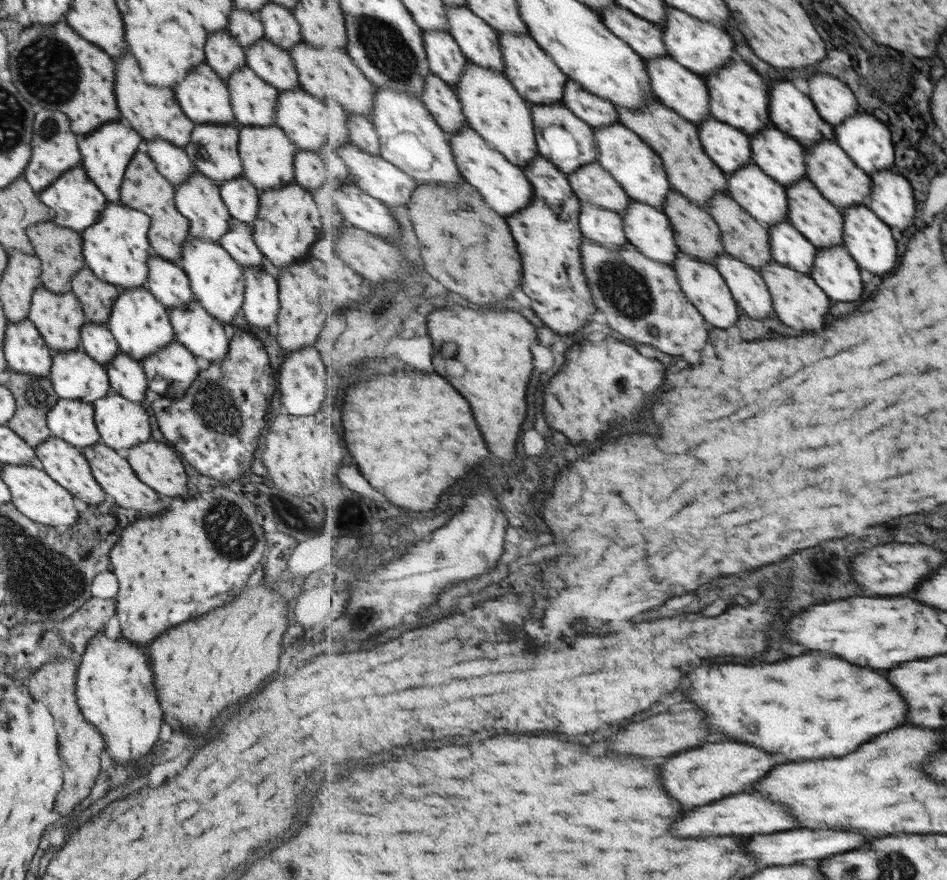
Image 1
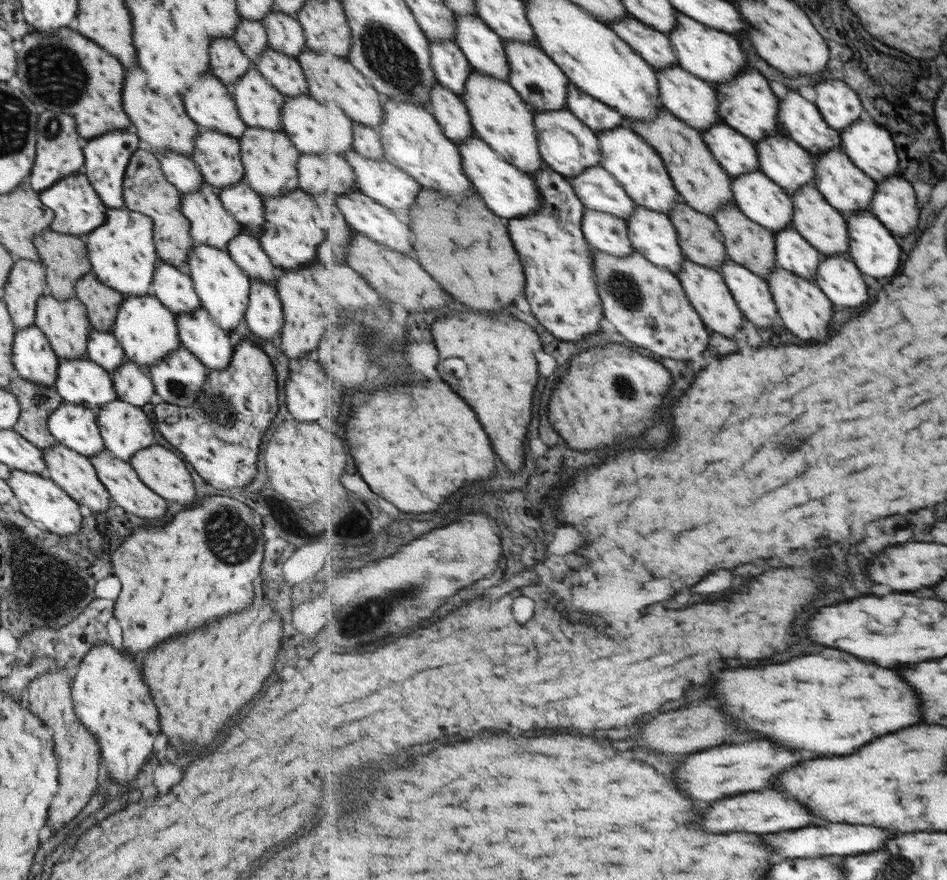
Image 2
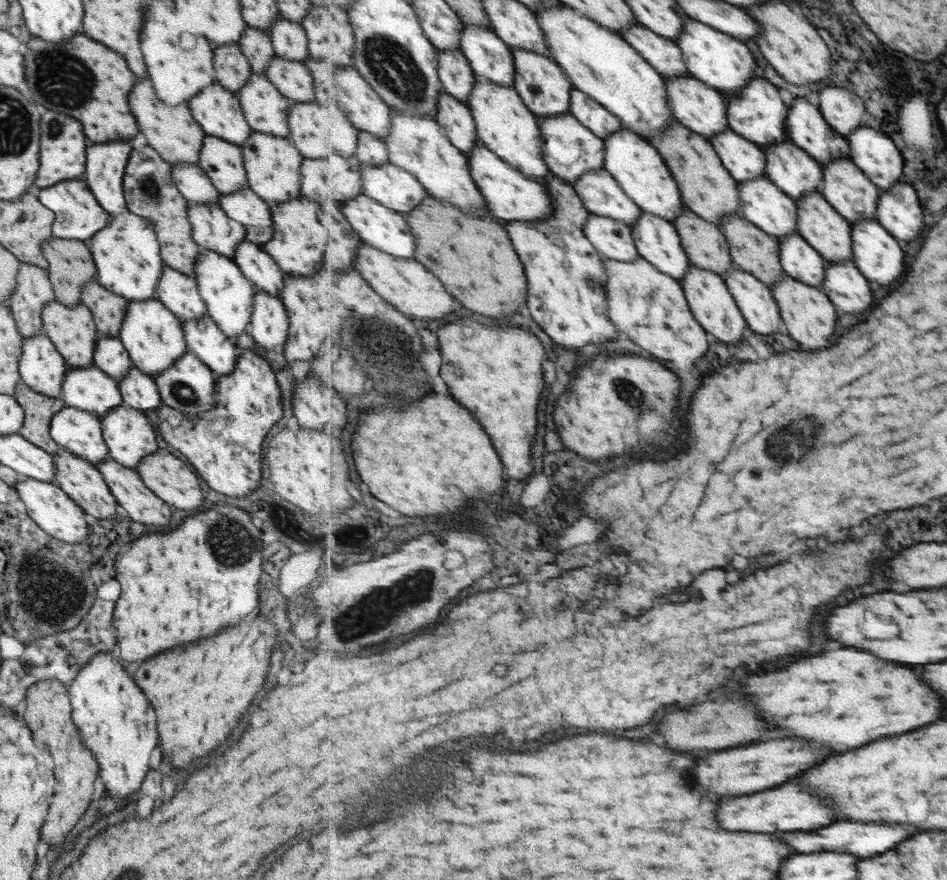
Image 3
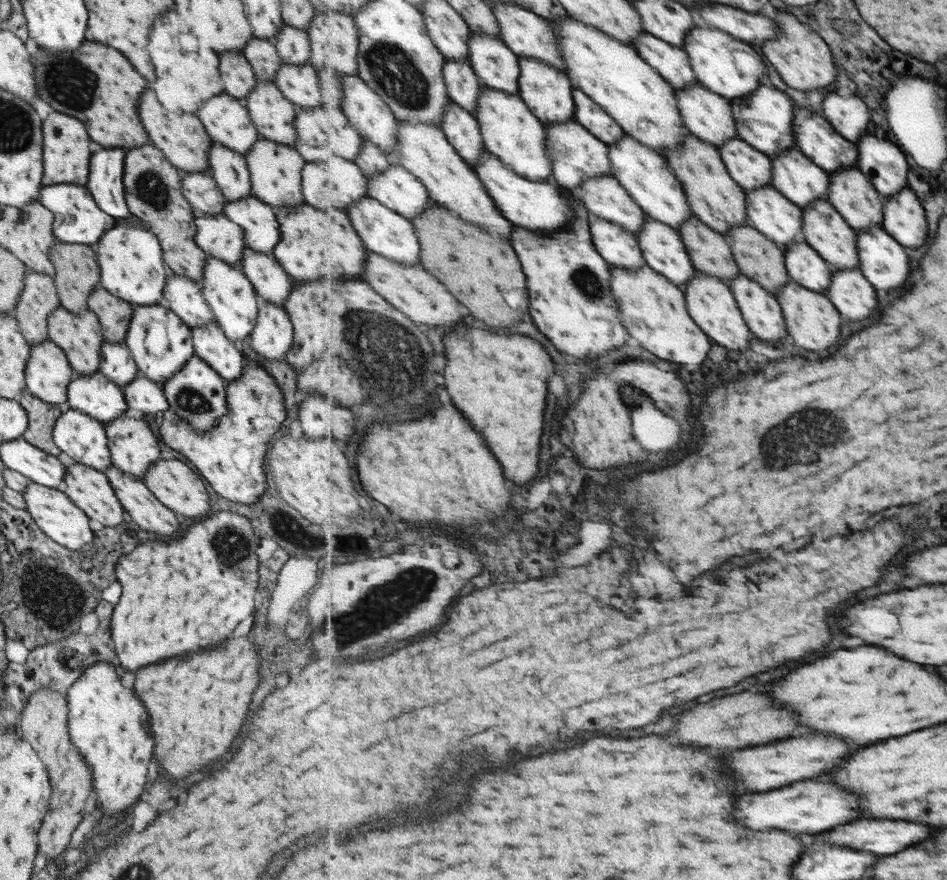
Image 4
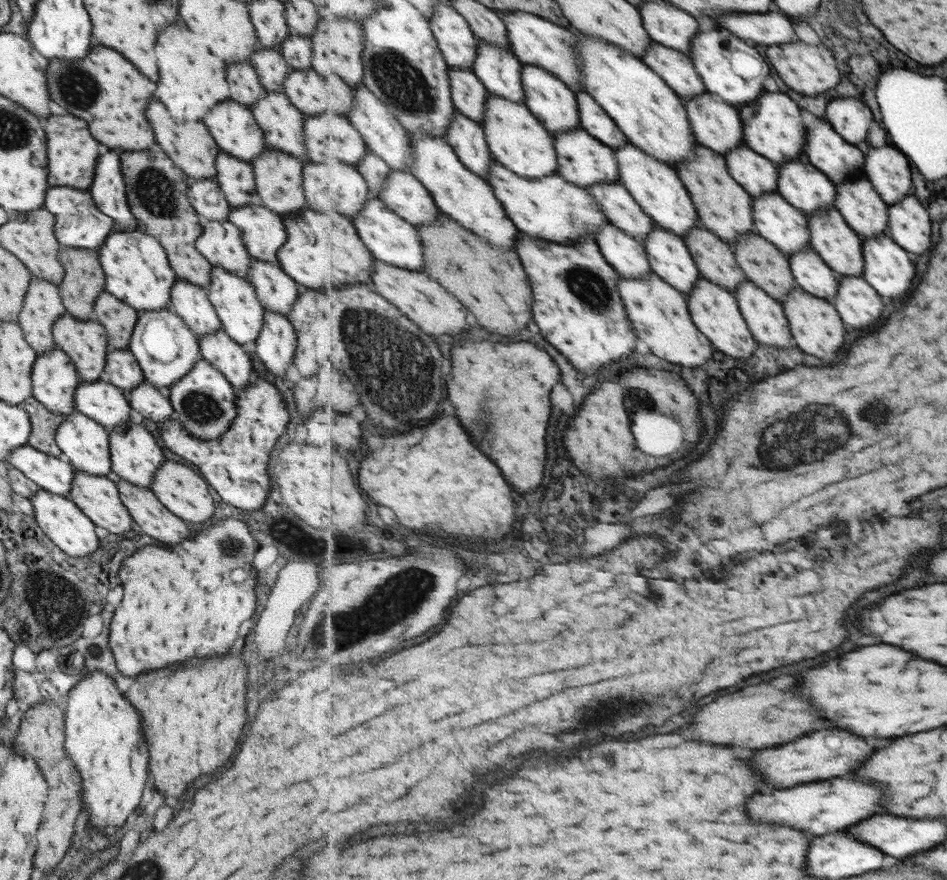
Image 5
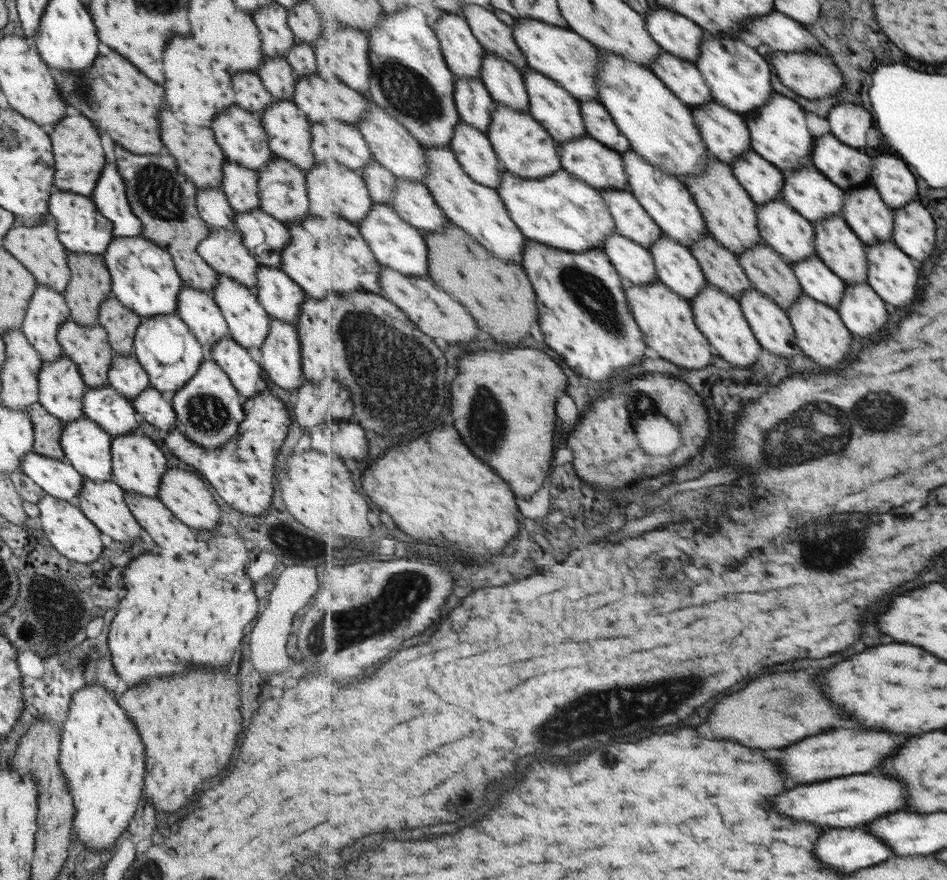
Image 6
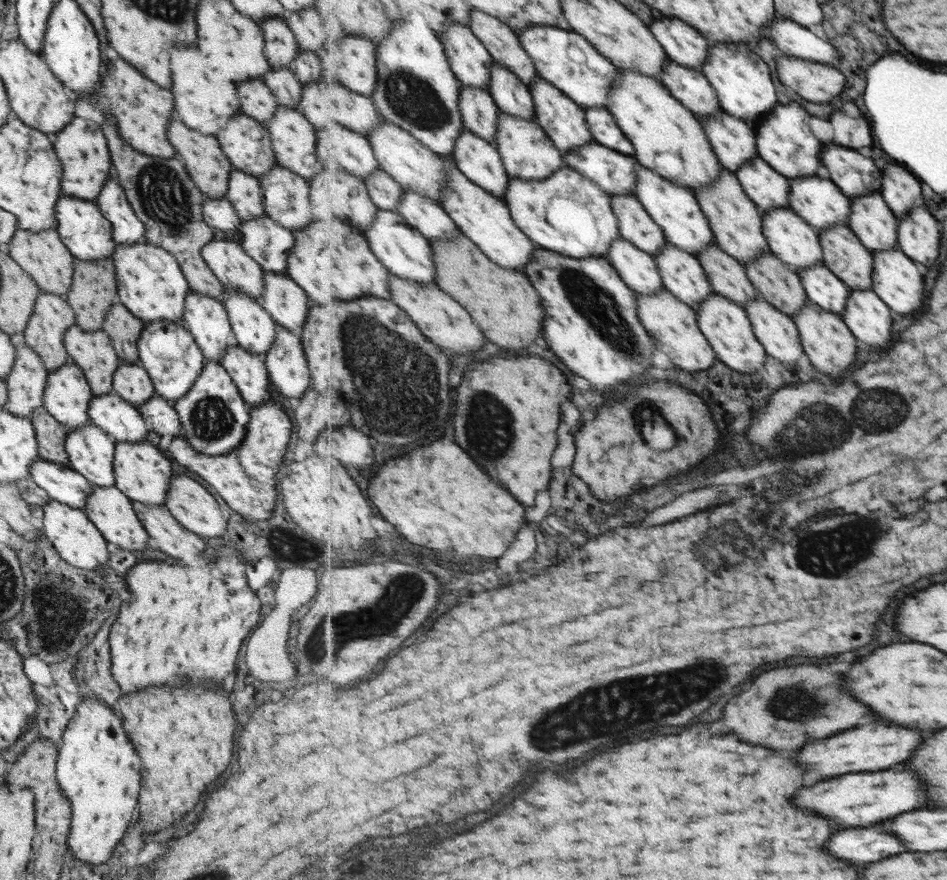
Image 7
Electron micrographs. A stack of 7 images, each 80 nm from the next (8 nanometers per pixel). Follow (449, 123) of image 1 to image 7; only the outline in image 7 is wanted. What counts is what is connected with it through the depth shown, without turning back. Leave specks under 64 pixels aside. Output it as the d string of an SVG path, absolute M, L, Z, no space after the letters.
M467 128L461 131L456 143L453 156L463 174L503 199L511 176L495 144Z

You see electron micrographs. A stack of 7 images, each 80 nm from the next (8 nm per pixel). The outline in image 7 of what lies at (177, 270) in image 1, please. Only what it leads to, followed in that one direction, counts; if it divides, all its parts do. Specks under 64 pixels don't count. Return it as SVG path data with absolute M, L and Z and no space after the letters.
M193 291L187 293L181 325L194 338L205 360L218 363L224 348L236 344L224 306L218 298Z

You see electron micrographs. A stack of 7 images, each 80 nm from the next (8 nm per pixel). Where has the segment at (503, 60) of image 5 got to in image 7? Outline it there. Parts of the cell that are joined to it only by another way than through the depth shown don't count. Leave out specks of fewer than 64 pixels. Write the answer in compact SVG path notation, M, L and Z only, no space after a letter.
M494 62L492 85L488 88L501 112L521 117L525 120L536 120L536 106L530 85L525 85L517 74L513 74L501 63Z

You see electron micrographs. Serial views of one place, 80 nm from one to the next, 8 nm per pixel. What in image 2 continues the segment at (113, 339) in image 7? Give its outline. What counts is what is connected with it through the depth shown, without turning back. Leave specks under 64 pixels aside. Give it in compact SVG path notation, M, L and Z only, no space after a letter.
M91 272L82 274L75 281L76 299L83 303L91 328L110 332L118 309L124 297L107 286L103 286Z

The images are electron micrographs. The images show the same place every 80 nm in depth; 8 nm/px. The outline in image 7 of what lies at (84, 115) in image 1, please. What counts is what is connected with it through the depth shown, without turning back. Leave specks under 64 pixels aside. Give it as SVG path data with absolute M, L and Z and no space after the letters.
M121 57L115 60L102 62L103 70L99 78L99 88L90 95L75 95L85 104L96 106L102 113L108 112L115 120L116 129L121 137L131 149L143 154L159 158L177 158L175 150L169 144L166 137L168 120L175 116L173 110L173 96L169 94L169 89L161 89L147 78L144 78L133 66Z

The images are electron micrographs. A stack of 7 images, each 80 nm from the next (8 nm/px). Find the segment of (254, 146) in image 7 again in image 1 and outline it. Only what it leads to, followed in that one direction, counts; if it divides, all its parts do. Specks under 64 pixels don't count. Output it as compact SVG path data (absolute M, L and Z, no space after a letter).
M205 61L200 62L181 82L177 82L177 86L173 86L174 99L180 111L194 124L235 125L239 130L241 124L233 118L226 84L211 69Z

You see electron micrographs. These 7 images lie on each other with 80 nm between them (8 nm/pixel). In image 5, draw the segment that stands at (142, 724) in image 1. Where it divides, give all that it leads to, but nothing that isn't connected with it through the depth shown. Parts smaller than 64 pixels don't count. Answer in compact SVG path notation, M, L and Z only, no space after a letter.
M101 671L89 673L72 689L68 690L63 706L64 713L64 749L70 761L79 768L80 801L87 808L87 822L93 828L105 830L107 826L119 828L125 818L135 810L141 790L147 778L147 742L141 734L141 720L139 713L124 697L124 693L117 690L116 684L107 673Z

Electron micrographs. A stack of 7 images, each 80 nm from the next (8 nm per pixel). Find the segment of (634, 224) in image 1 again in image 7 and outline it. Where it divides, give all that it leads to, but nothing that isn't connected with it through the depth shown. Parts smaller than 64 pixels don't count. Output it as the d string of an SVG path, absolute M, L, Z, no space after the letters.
M669 243L655 259L666 289L695 310L715 294L704 265L694 254Z

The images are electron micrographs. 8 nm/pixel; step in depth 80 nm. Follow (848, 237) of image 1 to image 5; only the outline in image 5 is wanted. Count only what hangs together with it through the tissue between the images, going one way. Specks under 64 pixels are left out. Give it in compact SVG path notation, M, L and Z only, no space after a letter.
M890 234L864 238L863 277L881 296L903 298L911 292L917 274L909 254Z

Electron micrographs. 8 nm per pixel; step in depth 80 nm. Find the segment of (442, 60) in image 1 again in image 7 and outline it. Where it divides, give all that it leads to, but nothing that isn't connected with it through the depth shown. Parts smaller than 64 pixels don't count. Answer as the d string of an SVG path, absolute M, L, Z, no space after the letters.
M464 86L460 92L460 111L465 128L495 144L501 110L489 90Z

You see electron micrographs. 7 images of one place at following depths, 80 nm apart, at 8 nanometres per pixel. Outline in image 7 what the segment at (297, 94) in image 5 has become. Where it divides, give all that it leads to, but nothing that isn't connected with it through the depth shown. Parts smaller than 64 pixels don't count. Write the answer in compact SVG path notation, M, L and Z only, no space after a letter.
M333 79L304 84L298 104L302 115L317 129L327 125L335 126L339 122L351 130L369 136L370 132L376 129L383 120L383 116L372 97L363 96L355 91L339 93L338 83Z

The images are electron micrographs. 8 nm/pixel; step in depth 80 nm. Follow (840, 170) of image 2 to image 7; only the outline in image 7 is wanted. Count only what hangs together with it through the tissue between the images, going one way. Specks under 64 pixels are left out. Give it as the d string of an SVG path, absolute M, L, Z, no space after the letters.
M879 192L851 199L851 202L853 214L848 225L869 250L881 252L899 248L899 220Z

